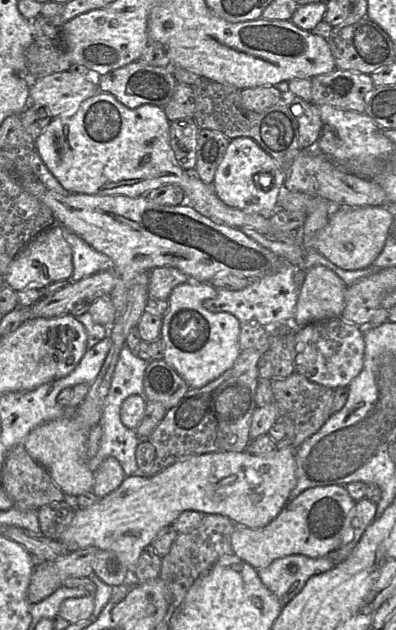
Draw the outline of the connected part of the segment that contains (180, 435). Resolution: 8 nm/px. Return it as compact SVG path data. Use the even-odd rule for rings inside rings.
M258 349L241 351L232 368L201 388L190 388L181 401L167 410L147 438L155 447L156 456L150 469L141 475L154 476L187 456L246 451L251 441L252 416L257 408L258 361L264 353Z

